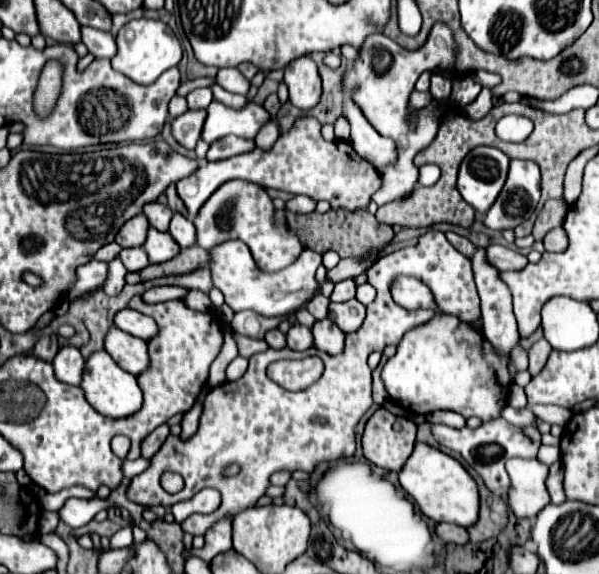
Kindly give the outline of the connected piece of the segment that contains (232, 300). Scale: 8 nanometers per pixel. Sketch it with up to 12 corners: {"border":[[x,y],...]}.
{"border":[[238,239],[210,249],[212,283],[232,311],[284,317],[320,289],[320,253],[258,269]]}

